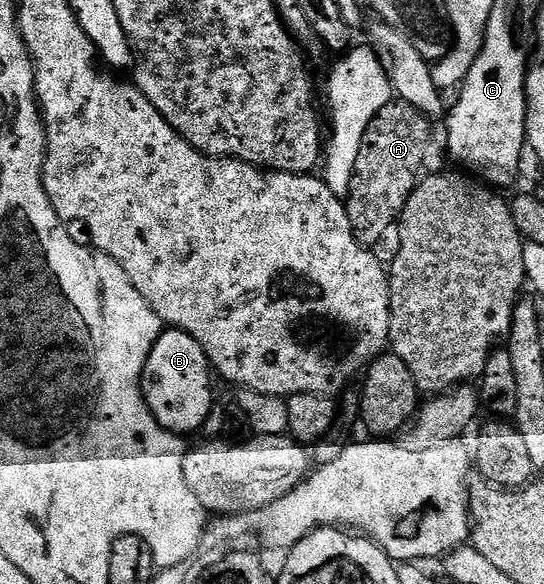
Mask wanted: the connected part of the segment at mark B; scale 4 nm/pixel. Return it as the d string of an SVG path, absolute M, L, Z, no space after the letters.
M168 328L161 331L148 355L146 375L142 380L144 400L154 419L166 431L177 434L196 432L199 428L201 431L207 425L214 407L212 380L214 376L202 346L198 346L190 334L177 328Z

